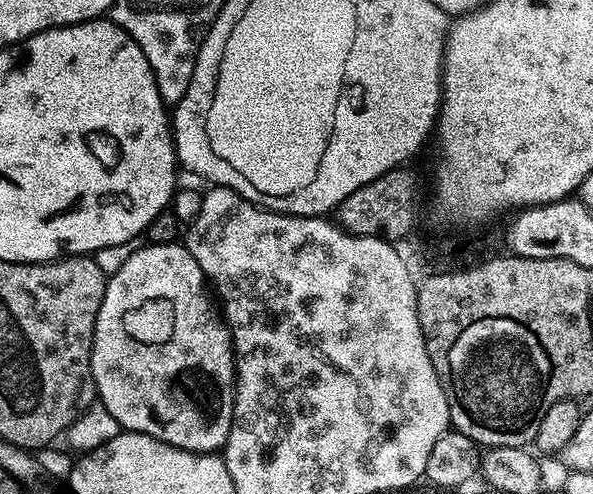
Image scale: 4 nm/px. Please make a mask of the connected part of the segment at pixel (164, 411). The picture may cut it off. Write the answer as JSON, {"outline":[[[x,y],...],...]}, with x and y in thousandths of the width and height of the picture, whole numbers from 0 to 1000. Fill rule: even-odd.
{"outline":[[[248,492],[236,506],[202,538],[180,565],[175,611],[169,619],[169,636],[162,644],[162,668],[159,670],[159,698],[155,700],[155,765],[162,787],[164,808],[196,846],[196,854],[206,870],[214,874],[234,874],[250,879],[270,895],[283,895],[298,907],[309,907],[319,915],[366,917],[379,909],[381,889],[391,870],[391,846],[395,844],[395,690],[388,686],[386,662],[373,638],[361,634],[361,615],[354,609],[356,585],[346,555],[337,547],[331,522],[305,492],[256,494]]]}

